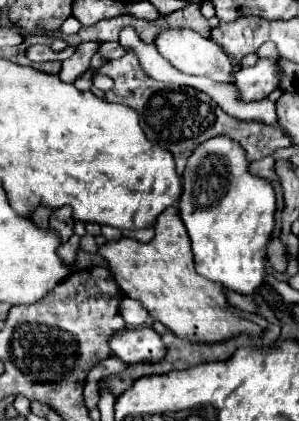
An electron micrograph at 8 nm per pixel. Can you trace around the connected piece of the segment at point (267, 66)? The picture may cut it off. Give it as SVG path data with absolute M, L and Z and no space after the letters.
M258 59L254 67L240 69L236 73L236 89L238 89L238 99L248 103L256 99L268 97L280 83L280 71L276 65L276 59Z

